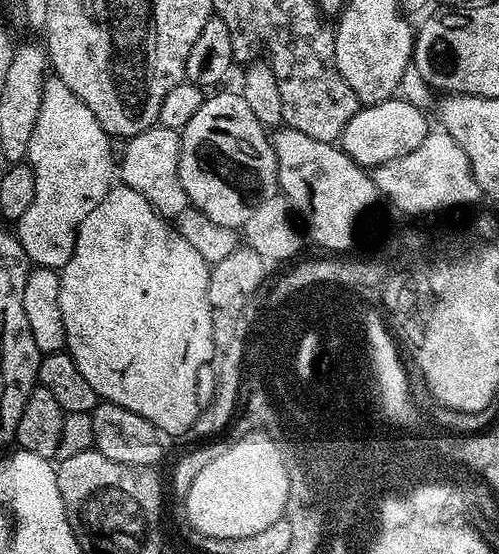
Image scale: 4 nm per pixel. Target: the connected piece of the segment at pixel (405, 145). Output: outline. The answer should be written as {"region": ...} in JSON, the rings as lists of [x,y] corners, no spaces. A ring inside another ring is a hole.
{"region":[[[401,96],[387,98],[373,106],[361,105],[360,111],[352,117],[350,124],[341,132],[338,145],[354,159],[359,166],[375,168],[406,152],[414,152],[422,140],[426,140],[430,129],[427,113]]]}

